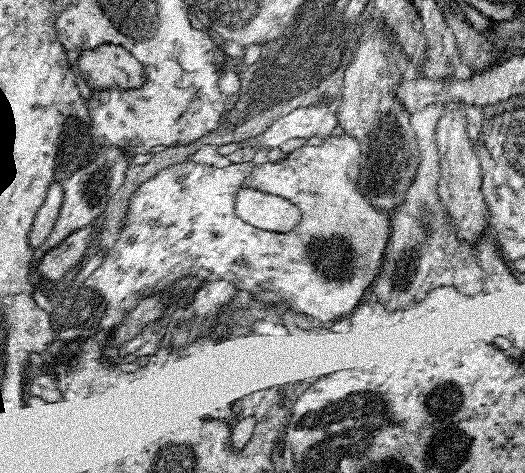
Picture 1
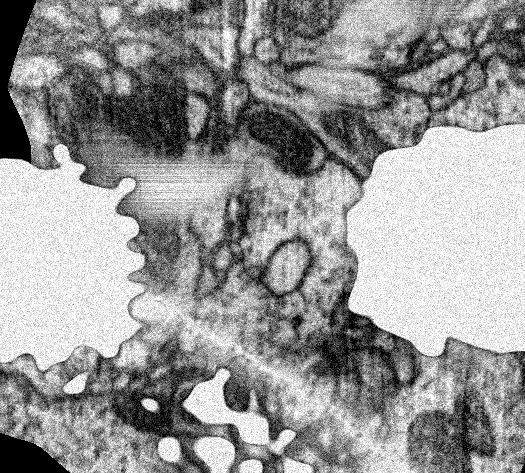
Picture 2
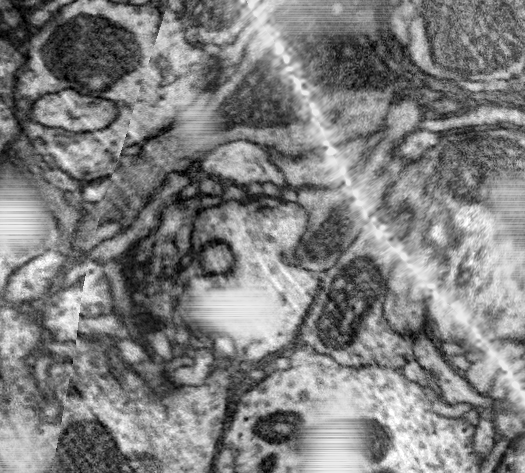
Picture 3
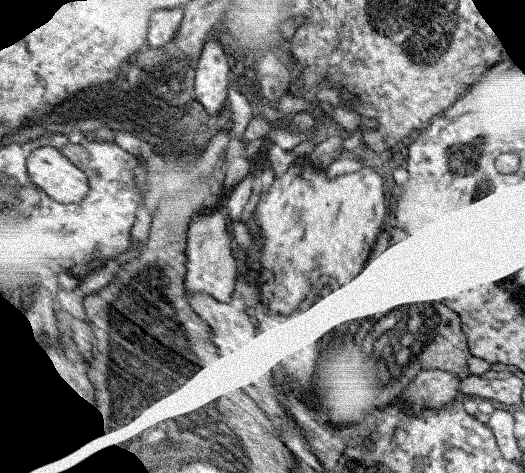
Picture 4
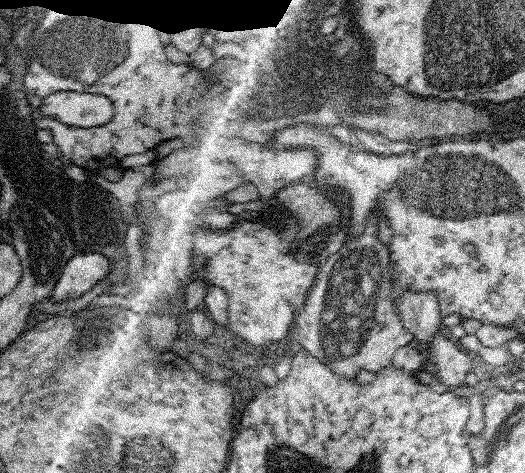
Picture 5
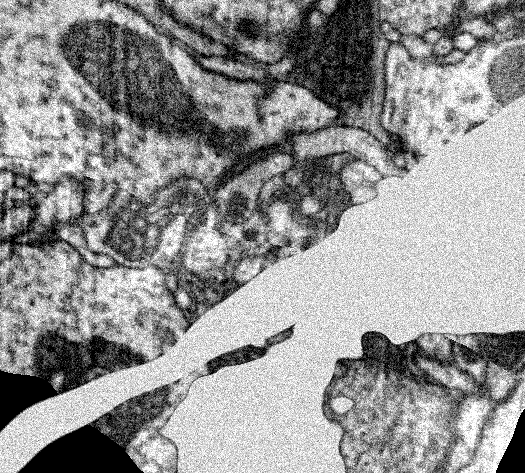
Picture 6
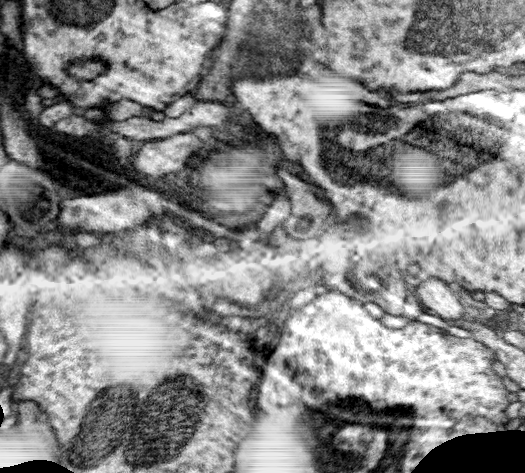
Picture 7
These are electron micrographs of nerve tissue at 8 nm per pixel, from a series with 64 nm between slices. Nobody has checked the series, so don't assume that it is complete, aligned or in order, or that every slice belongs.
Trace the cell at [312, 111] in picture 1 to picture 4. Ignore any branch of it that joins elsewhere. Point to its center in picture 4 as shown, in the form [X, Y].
[212, 268]

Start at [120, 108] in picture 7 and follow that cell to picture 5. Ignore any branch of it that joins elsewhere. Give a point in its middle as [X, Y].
[143, 159]

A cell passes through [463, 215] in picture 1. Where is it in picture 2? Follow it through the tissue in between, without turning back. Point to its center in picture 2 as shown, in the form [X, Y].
[350, 86]

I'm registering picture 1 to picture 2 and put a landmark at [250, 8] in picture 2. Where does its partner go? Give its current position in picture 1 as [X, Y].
[487, 76]

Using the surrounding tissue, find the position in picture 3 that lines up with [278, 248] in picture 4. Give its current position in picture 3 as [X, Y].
[242, 231]

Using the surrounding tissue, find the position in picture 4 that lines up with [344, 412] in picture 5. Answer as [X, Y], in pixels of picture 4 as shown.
[479, 301]

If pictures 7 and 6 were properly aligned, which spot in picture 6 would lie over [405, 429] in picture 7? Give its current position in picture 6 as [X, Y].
[41, 364]

